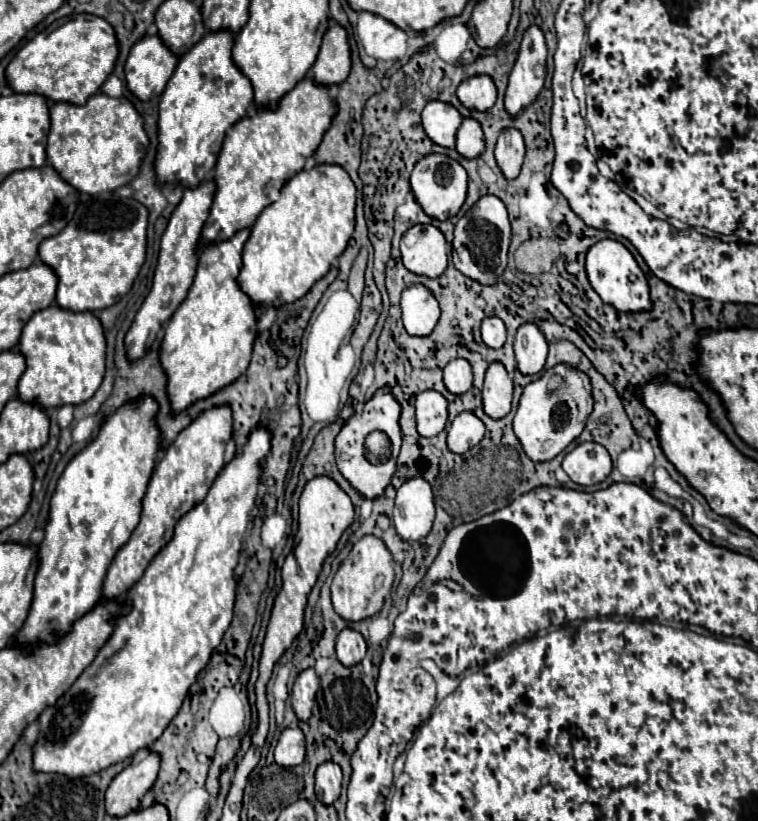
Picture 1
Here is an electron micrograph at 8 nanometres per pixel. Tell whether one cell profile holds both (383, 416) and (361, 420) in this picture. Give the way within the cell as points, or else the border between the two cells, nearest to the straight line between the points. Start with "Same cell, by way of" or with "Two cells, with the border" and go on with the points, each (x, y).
Same cell, by way of (372, 417)

